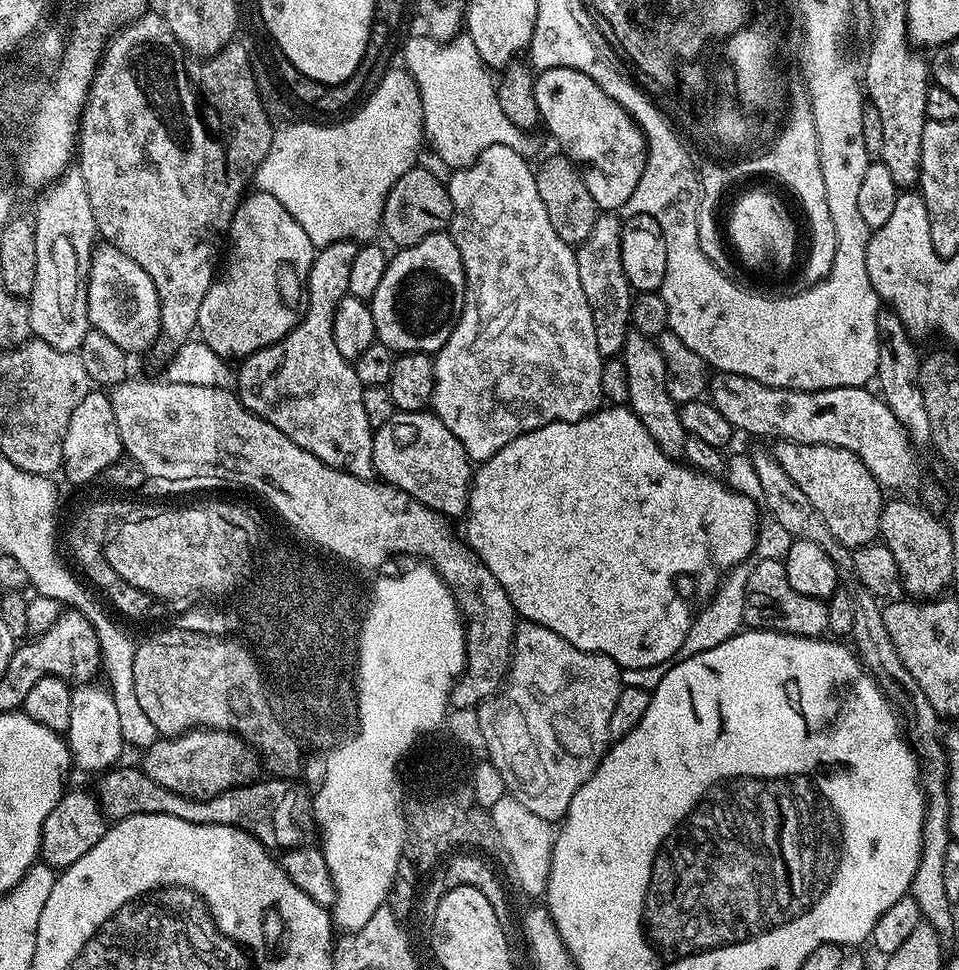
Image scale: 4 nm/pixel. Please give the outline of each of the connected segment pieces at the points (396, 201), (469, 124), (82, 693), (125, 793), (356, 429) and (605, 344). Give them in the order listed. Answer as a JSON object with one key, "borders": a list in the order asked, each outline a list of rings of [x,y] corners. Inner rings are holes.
{"borders":[[[[417,166],[392,183],[384,203],[382,232],[396,243],[397,249],[409,248],[430,234],[445,231],[452,223],[453,211],[445,181],[439,180],[430,169]]],[[[427,34],[412,36],[402,48],[402,58],[419,92],[425,141],[449,169],[467,168],[478,154],[494,145],[508,146],[527,160],[541,152],[538,133],[514,125],[501,109],[495,83],[467,34],[443,42]]],[[[89,682],[73,691],[70,726],[66,739],[75,767],[80,767],[84,772],[100,774],[117,763],[126,743],[113,693],[109,689],[95,688],[96,686],[95,683]]],[[[113,767],[99,777],[98,799],[105,817],[119,822],[138,814],[166,814],[195,824],[234,826],[250,833],[269,850],[291,850],[303,845],[314,832],[311,791],[307,792],[296,778],[257,778],[251,784],[227,788],[222,794],[207,798],[183,796],[147,776],[143,767]],[[101,779],[101,780],[100,780]],[[113,816],[113,817],[112,817]]],[[[334,240],[313,255],[312,265],[306,274],[306,307],[295,326],[276,344],[243,357],[244,364],[234,376],[234,388],[241,402],[255,415],[268,420],[274,426],[305,448],[310,454],[334,469],[343,469],[353,475],[368,478],[373,475],[372,434],[366,412],[362,410],[364,385],[358,382],[355,367],[338,354],[334,346],[334,310],[338,302],[348,295],[350,266],[354,263],[357,245],[351,240]]],[[[617,212],[600,214],[594,224],[594,230],[590,233],[590,238],[575,249],[578,278],[582,282],[582,291],[586,293],[586,302],[590,302],[590,314],[594,314],[594,334],[598,334],[598,350],[604,358],[617,357],[623,351],[625,338],[628,336],[631,325],[634,291],[622,268],[622,223],[621,215]]]]}

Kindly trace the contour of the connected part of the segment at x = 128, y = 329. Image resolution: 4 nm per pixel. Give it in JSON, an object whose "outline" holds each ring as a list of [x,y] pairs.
{"outline":[[[100,242],[91,253],[86,268],[88,286],[88,323],[106,334],[127,354],[144,352],[157,339],[161,339],[160,299],[154,282],[134,258],[126,258],[113,244]]]}

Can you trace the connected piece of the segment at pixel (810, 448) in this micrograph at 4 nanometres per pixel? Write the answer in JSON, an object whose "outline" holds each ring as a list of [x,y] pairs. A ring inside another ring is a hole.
{"outline":[[[777,441],[772,455],[800,490],[808,493],[811,504],[841,545],[857,550],[879,537],[881,510],[886,503],[884,490],[860,457],[829,444],[792,441]]]}

